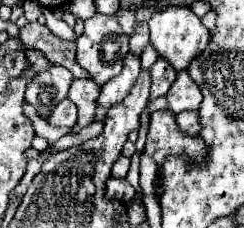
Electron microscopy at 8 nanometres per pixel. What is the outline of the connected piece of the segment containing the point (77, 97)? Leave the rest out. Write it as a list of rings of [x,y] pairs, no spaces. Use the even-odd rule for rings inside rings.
[[[75,78],[69,88],[69,98],[77,104],[79,108],[79,122],[75,128],[83,128],[95,120],[95,104],[99,96],[99,86],[89,78],[89,80],[79,80]]]

